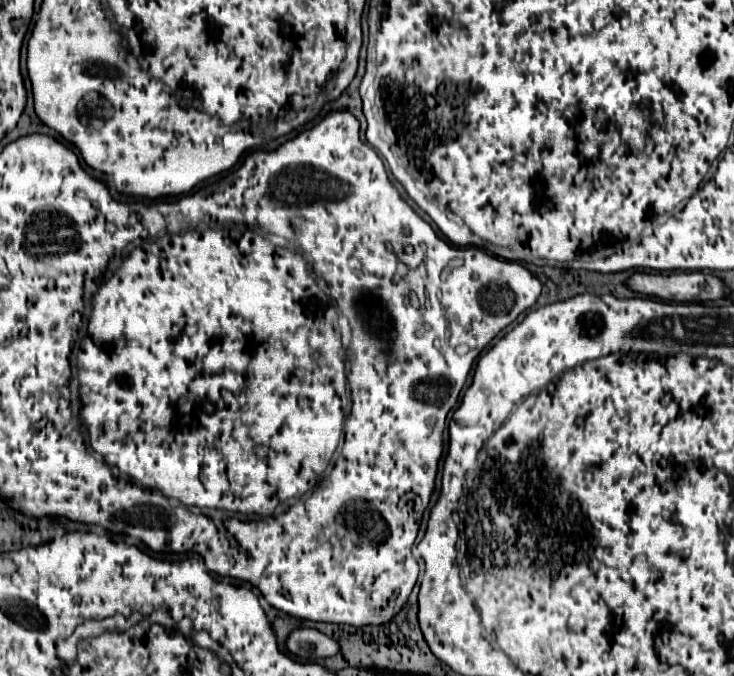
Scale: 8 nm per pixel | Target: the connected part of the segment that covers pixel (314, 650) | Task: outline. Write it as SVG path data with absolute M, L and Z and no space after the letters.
M314 628L292 630L286 638L286 650L292 658L328 658L338 652L338 644Z

